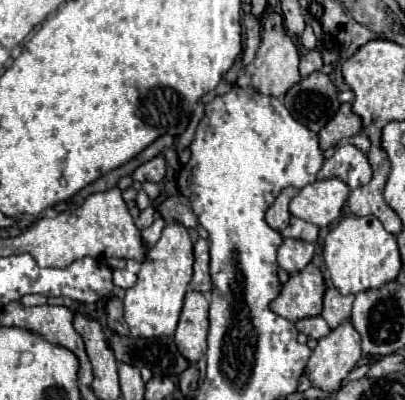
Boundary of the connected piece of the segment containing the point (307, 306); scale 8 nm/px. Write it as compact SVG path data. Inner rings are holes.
M308 264L298 274L292 274L286 284L282 284L278 298L270 302L270 310L290 322L298 322L322 312L322 296L324 276L318 266Z

